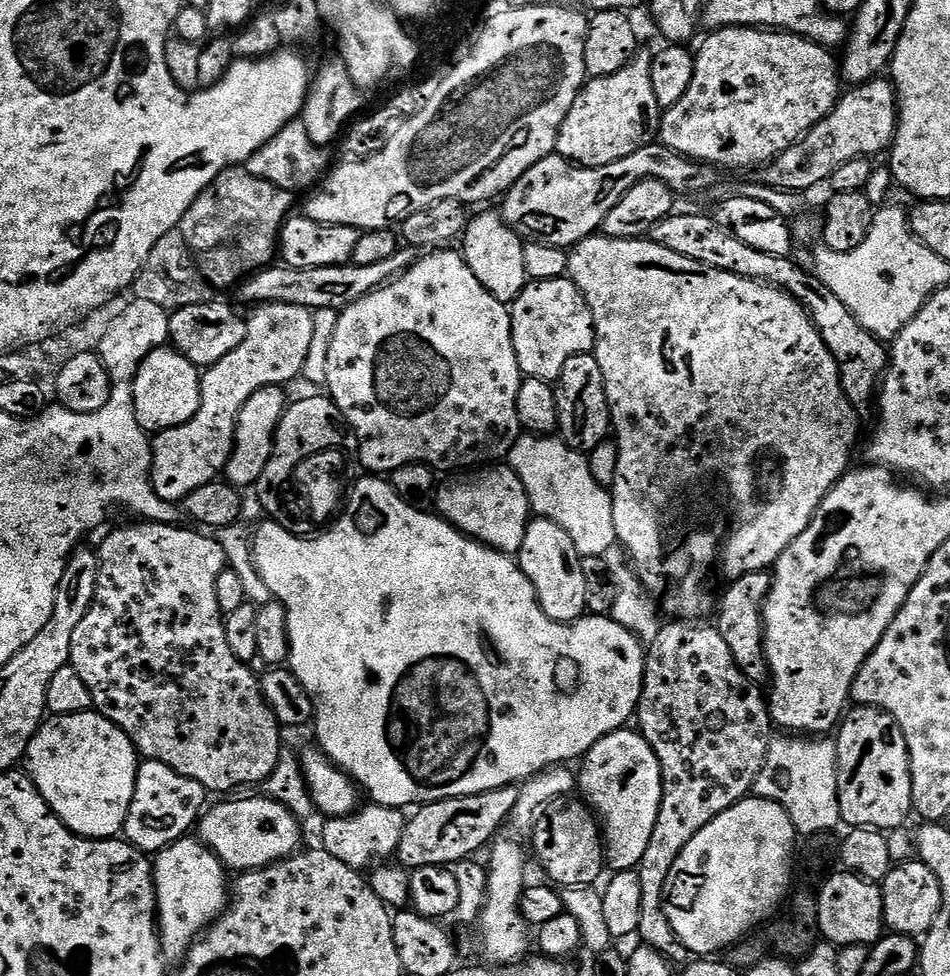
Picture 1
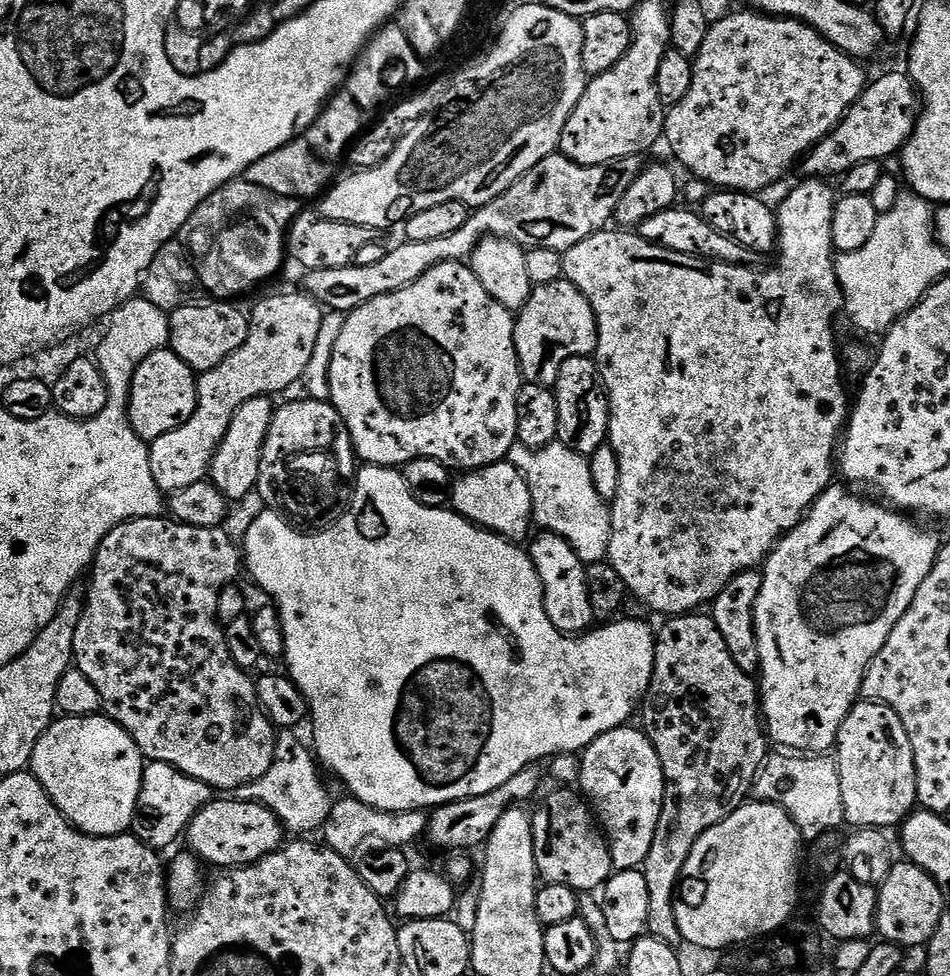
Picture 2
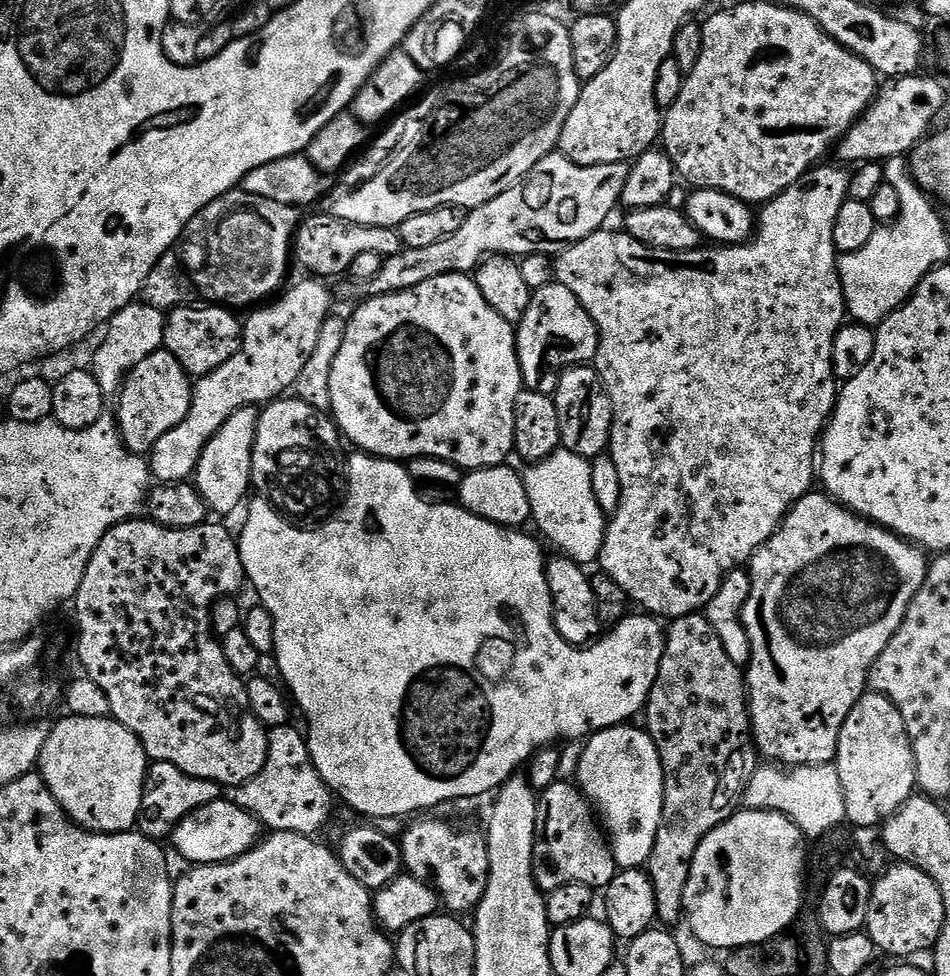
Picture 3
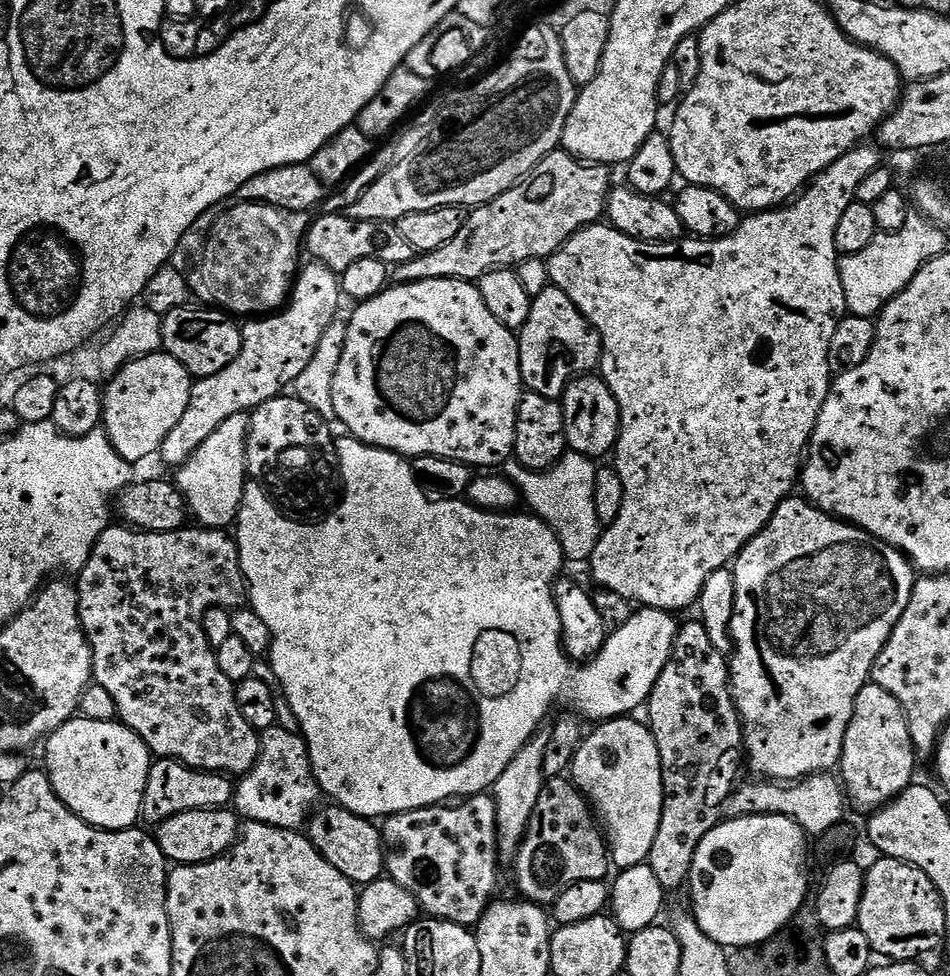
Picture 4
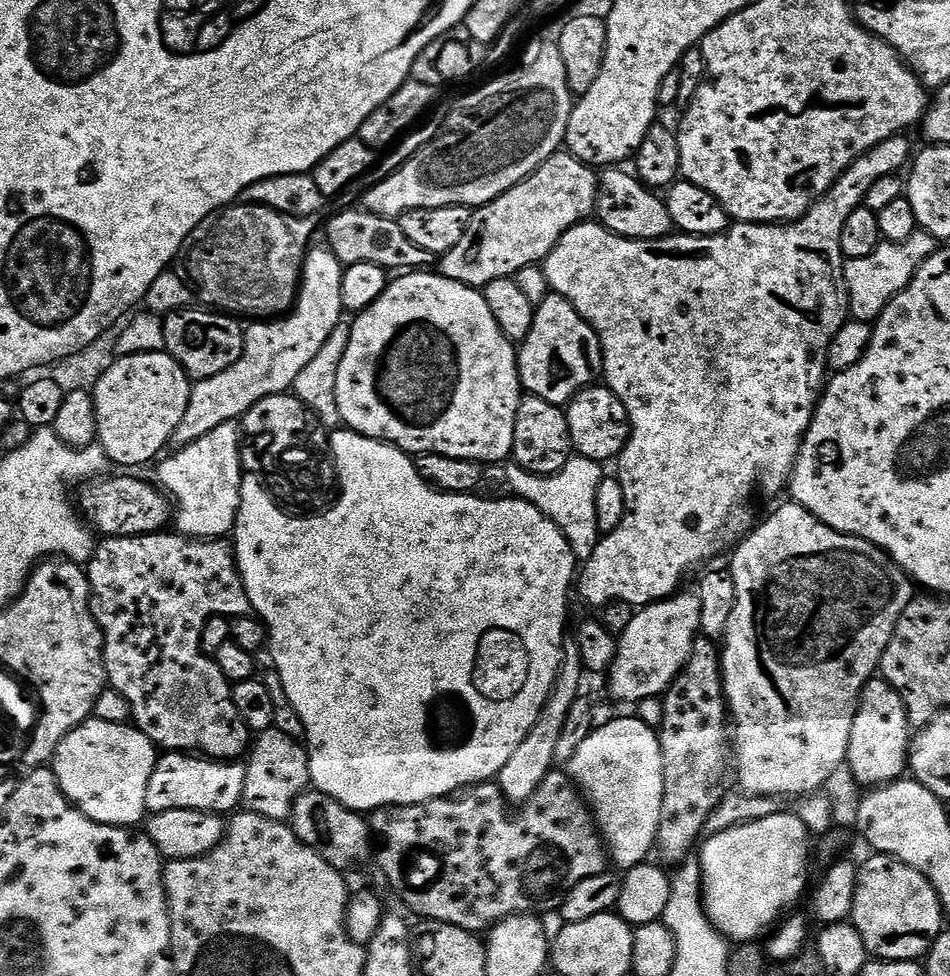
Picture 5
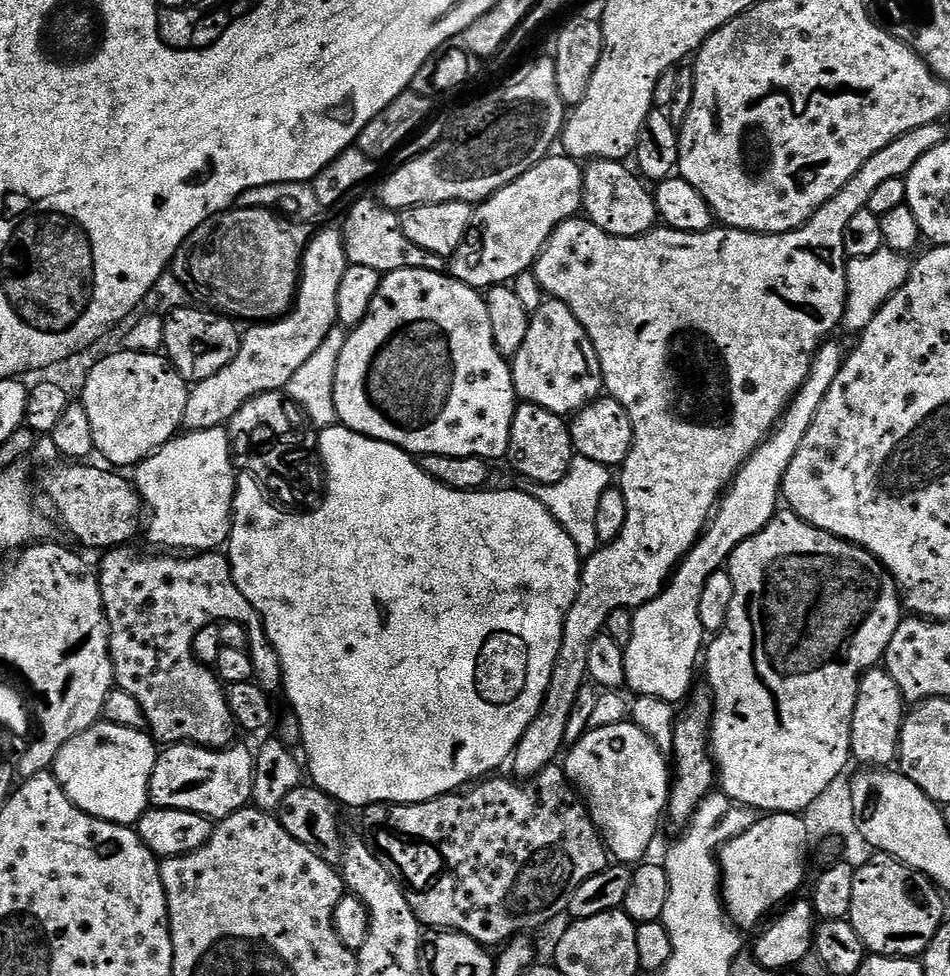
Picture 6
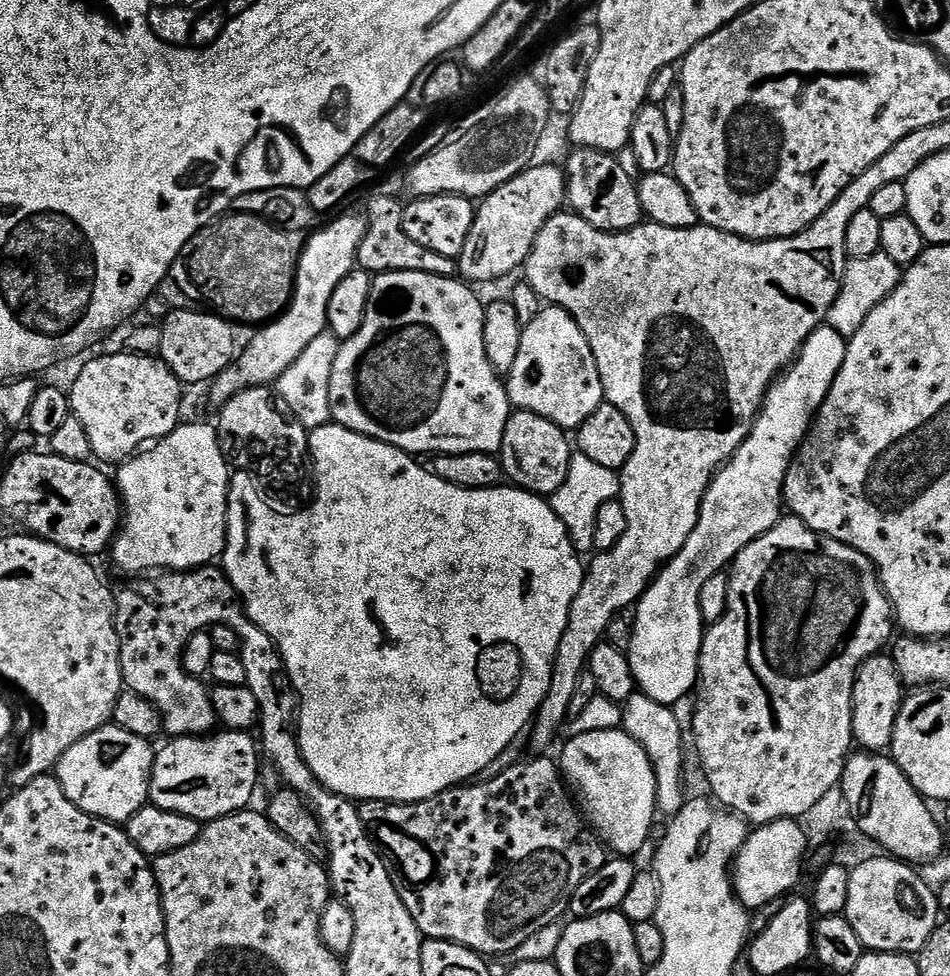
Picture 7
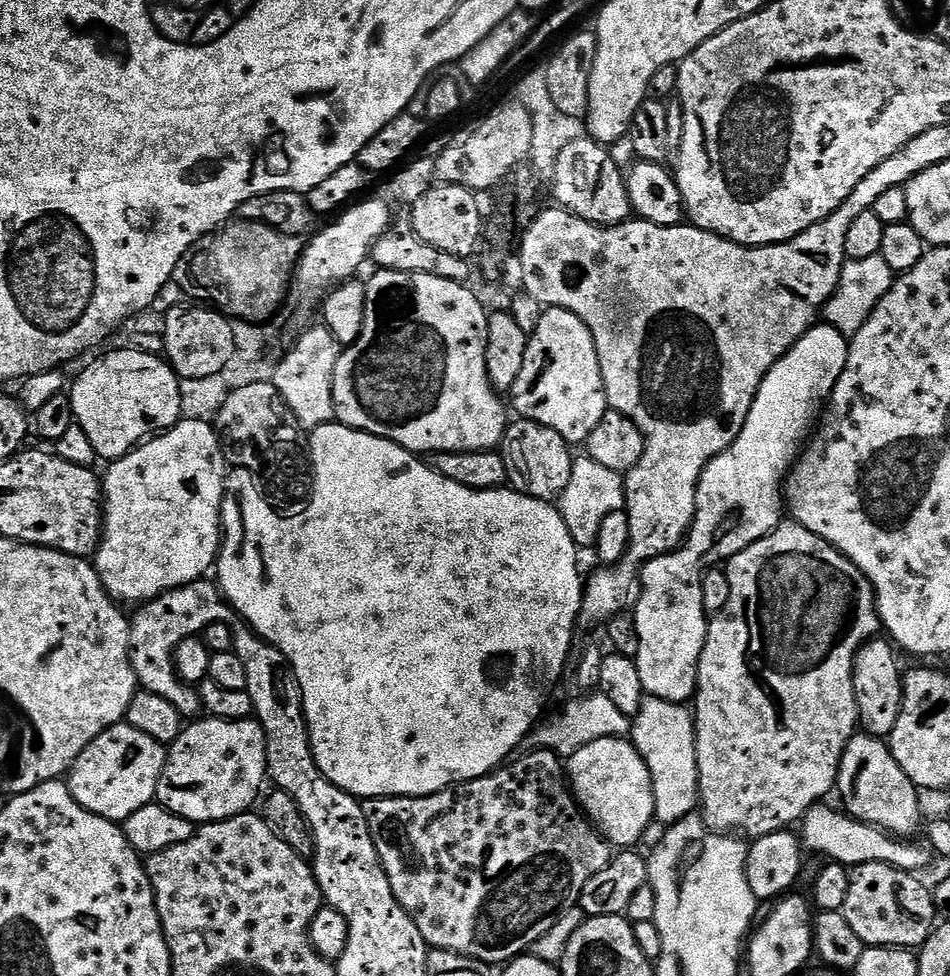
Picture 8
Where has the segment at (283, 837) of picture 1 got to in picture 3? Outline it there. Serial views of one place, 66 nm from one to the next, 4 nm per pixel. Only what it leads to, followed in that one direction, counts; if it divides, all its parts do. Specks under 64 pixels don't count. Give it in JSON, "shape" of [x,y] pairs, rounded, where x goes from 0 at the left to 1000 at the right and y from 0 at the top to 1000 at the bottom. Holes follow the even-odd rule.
{"shape":[[[233,818],[213,826],[208,830],[204,830],[196,838],[192,838],[192,842],[187,842],[187,846],[181,852],[179,864],[185,868],[185,873],[192,880],[199,881],[197,883],[199,886],[209,887],[242,883],[255,875],[259,875],[268,865],[274,864],[275,860],[276,844],[274,840],[267,834],[260,832],[255,826],[248,824],[247,819]]]}

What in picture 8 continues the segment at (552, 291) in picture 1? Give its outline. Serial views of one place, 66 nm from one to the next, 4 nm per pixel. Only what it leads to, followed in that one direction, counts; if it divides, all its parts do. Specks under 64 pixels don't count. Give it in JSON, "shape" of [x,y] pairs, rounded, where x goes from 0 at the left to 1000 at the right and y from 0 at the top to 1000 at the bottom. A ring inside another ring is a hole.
{"shape":[[[578,315],[569,319],[566,334],[557,343],[554,368],[549,370],[549,380],[545,383],[545,391],[541,391],[537,409],[543,417],[542,425],[546,429],[577,436],[579,441],[589,445],[599,457],[614,456],[618,453],[621,445],[625,445],[625,436],[634,432],[634,428],[642,419],[634,391],[634,379],[629,375],[629,359],[613,326],[600,322],[600,318],[591,316]]]}

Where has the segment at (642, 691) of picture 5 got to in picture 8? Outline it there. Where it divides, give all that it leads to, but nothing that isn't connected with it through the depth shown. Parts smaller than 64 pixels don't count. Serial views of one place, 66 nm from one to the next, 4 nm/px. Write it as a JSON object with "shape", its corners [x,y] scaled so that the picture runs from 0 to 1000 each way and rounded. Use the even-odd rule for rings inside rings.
{"shape":[[[860,330],[848,342],[844,342],[844,346],[840,346],[831,361],[819,367],[815,375],[811,375],[803,391],[798,395],[798,404],[789,416],[789,424],[785,428],[785,436],[781,436],[781,445],[777,445],[775,452],[741,480],[733,499],[733,526],[722,552],[711,566],[688,572],[678,579],[672,591],[673,606],[678,608],[668,612],[672,670],[667,675],[681,712],[704,717],[707,721],[720,721],[732,714],[733,683],[747,638],[746,628],[742,627],[739,617],[738,598],[741,596],[741,587],[769,574],[803,549],[809,549],[823,535],[821,520],[823,525],[823,501],[826,499],[827,489],[844,460],[852,454],[857,435],[869,412],[875,411],[878,395],[882,387],[886,387],[886,379],[891,379],[894,351],[894,345],[887,344],[878,334]]]}

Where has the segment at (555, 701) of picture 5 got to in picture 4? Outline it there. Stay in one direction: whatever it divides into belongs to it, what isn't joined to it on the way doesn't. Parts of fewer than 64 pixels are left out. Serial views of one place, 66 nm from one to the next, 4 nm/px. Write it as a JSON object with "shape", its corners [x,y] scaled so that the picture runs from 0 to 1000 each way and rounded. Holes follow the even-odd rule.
{"shape":[[[565,752],[561,754],[545,773],[528,789],[524,801],[518,804],[516,815],[522,822],[522,851],[524,853],[524,872],[527,878],[539,879],[547,872],[547,864],[556,852],[558,838],[562,834],[562,826],[566,826],[566,818],[571,814],[575,796],[573,782],[575,781],[575,764],[579,764],[579,753]]]}

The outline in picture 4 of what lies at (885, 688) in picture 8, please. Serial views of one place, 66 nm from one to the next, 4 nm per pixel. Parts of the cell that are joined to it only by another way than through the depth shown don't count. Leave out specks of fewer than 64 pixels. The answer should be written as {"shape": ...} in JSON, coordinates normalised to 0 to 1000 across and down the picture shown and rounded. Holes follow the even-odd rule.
{"shape":[[[912,700],[899,719],[899,732],[891,748],[891,756],[884,774],[883,790],[888,790],[886,803],[891,816],[905,828],[921,830],[936,824],[943,816],[960,806],[966,772],[958,756],[958,744],[954,732],[934,707],[920,700]]]}

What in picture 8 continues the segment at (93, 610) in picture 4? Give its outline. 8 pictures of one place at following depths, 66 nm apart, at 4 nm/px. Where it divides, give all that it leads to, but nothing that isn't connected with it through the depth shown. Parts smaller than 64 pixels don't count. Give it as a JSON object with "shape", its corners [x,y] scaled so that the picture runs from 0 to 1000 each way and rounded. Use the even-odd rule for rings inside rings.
{"shape":[[[222,593],[205,594],[195,602],[174,607],[165,615],[157,615],[138,628],[135,645],[135,673],[143,692],[143,700],[151,708],[161,709],[179,719],[194,736],[204,736],[212,728],[209,710],[195,701],[185,690],[184,668],[196,653],[214,649],[219,640],[233,638],[238,632],[238,619],[233,607]]]}

